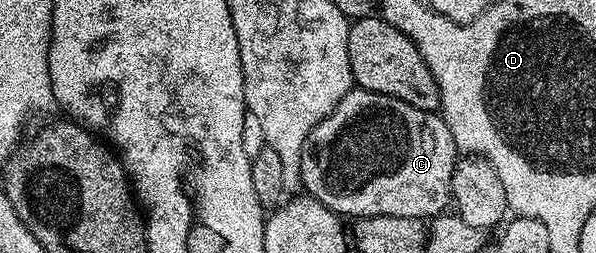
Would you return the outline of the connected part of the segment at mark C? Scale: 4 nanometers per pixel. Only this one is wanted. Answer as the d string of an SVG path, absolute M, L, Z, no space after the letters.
M355 87L341 97L334 111L319 123L318 130L327 131L330 127L335 134L335 144L331 147L331 156L323 171L315 167L314 146L304 147L301 157L301 184L305 185L306 194L321 201L323 207L328 207L340 217L392 215L424 221L448 210L452 202L451 182L457 162L457 148L442 114L417 109L400 99Z

